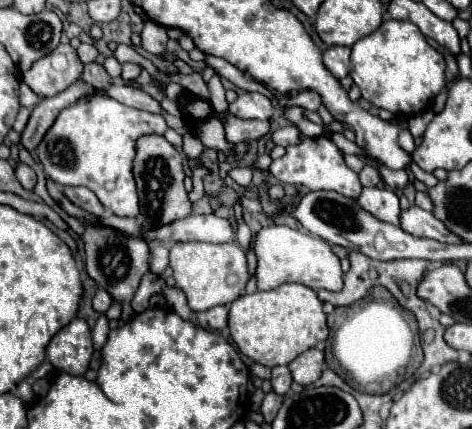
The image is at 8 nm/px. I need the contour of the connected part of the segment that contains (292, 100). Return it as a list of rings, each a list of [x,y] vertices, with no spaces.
[[[300,92],[300,94],[296,94],[296,96],[286,98],[286,104],[284,104],[284,106],[302,106],[302,108],[306,108],[306,110],[318,112],[318,108],[320,108],[320,96],[314,94],[314,92],[308,92],[308,94]]]

